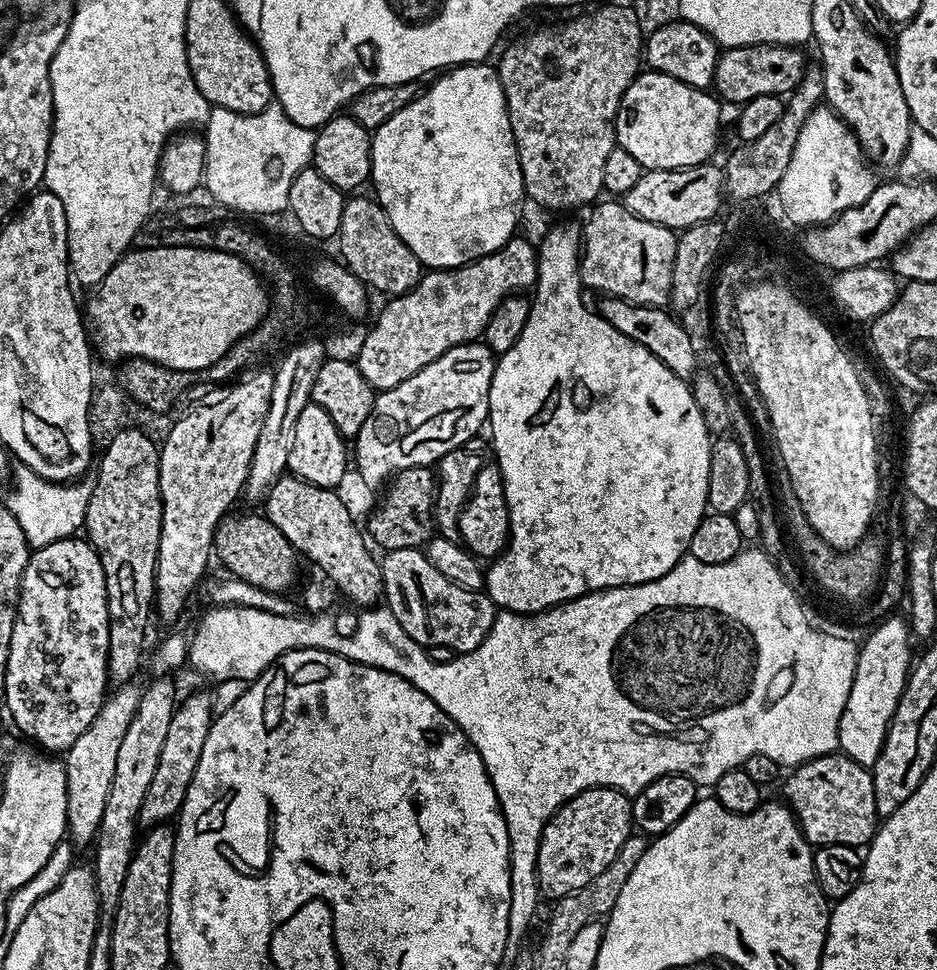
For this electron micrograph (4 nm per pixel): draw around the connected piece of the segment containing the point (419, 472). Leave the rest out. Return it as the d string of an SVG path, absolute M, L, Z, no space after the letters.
M428 466L401 468L395 476L391 477L390 483L383 492L384 497L381 498L380 505L373 510L372 517L368 520L368 528L366 524L366 532L371 543L375 547L377 544L378 547L384 548L385 553L427 545L434 532L436 478L433 469Z

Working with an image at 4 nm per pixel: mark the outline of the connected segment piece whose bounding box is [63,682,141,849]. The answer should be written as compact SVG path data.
M132 682L121 684L115 689L116 693L113 696L111 693L105 699L94 722L90 722L86 734L82 734L82 738L78 738L78 742L74 742L74 746L68 748L66 759L63 761L66 770L66 814L68 815L66 836L77 849L84 848L87 844L89 847L95 841L97 830L100 829L102 810L106 810L106 794L110 794L110 782L114 782L114 765L118 763L118 749L122 737L126 735L126 726L130 726L130 718L134 718L134 710L138 710L141 689L135 688L134 685L135 683Z

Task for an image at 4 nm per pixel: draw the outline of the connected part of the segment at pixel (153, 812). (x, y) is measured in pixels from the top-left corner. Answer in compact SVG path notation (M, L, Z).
M196 692L185 700L183 697L177 703L174 718L170 718L170 731L166 734L162 755L158 757L158 770L154 770L154 779L146 790L146 798L142 798L142 810L138 817L141 825L162 824L179 813L184 805L186 790L190 790L194 770L198 770L198 758L202 758L202 746L206 746L206 734L210 734L213 719L212 700L204 692Z

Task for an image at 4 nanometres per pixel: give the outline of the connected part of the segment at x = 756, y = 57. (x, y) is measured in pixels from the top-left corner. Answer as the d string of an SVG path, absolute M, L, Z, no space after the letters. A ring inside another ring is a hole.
M734 44L725 47L716 57L716 69L714 70L714 92L721 101L729 100L733 106L745 104L750 98L759 96L778 96L792 92L802 82L803 72L806 67L806 59L799 47L786 44Z

